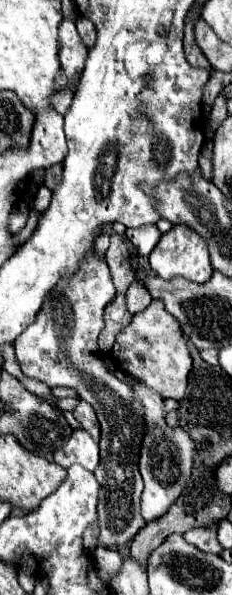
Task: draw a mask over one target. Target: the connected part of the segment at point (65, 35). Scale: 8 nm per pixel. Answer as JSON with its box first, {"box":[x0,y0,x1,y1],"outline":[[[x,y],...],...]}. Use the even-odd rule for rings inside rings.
{"box":[56,20,88,90],"outline":[[[64,20],[60,24],[60,62],[62,62],[62,74],[58,76],[56,84],[58,84],[58,90],[62,88],[68,88],[74,74],[76,72],[82,72],[84,68],[84,60],[88,56],[88,48],[82,44],[80,36],[78,36],[78,30],[74,26],[72,20]]]}

